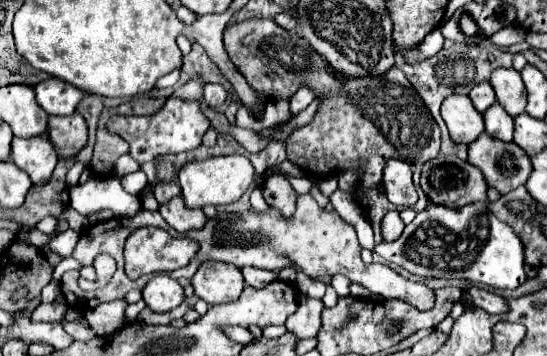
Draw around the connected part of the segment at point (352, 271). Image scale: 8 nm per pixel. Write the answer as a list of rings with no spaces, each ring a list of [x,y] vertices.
[[[303,194],[297,198],[297,210],[291,218],[285,218],[277,208],[269,208],[265,212],[245,210],[245,212],[219,212],[215,220],[207,220],[207,224],[199,230],[187,232],[189,238],[199,242],[199,252],[191,260],[189,266],[181,270],[169,272],[171,278],[187,278],[191,280],[201,262],[219,260],[233,264],[237,268],[255,266],[279,272],[281,268],[299,268],[309,278],[325,278],[333,274],[343,274],[351,282],[357,282],[371,290],[373,294],[381,294],[383,298],[405,298],[417,310],[433,308],[435,296],[433,290],[425,284],[405,280],[395,270],[383,264],[363,264],[361,246],[355,234],[355,228],[345,222],[337,212],[325,212],[317,206],[311,194]]]

